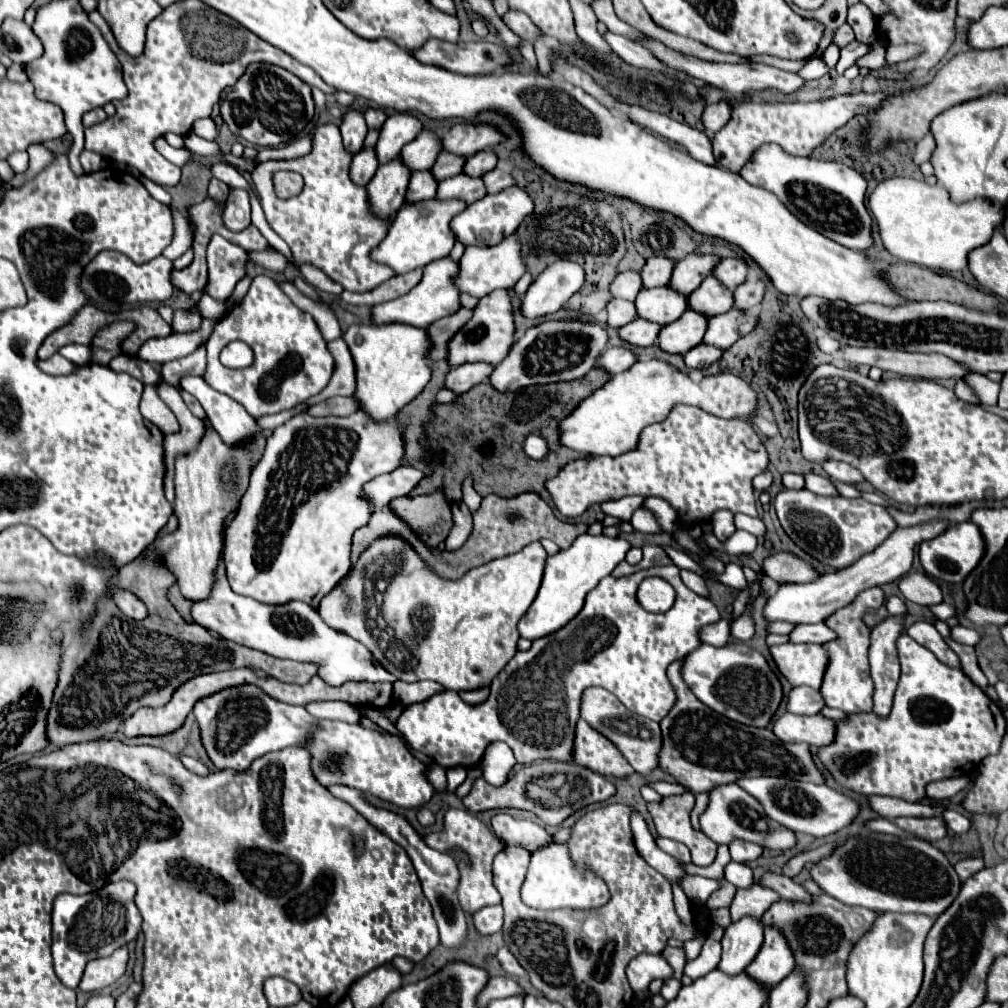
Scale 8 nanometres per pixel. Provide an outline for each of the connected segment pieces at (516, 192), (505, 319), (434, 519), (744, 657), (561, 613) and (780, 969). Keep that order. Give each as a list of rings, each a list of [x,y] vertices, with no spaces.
[[[511,186],[511,188],[505,188],[497,194],[487,194],[485,198],[469,204],[461,214],[457,214],[453,220],[451,220],[451,228],[457,236],[459,242],[463,242],[465,246],[493,246],[497,242],[501,242],[505,236],[513,234],[521,220],[525,216],[529,216],[533,212],[533,198],[517,188],[517,186]]]
[[[495,290],[487,296],[483,296],[475,308],[473,318],[453,336],[449,342],[449,364],[461,366],[465,362],[489,362],[499,364],[513,346],[513,334],[515,334],[515,322],[513,322],[513,304],[507,290]]]
[[[443,492],[425,496],[401,496],[389,504],[421,538],[427,546],[441,544],[451,530],[451,508]]]
[[[729,642],[721,648],[701,644],[701,648],[685,658],[683,680],[711,710],[745,726],[767,728],[783,700],[783,688],[777,674],[769,668],[763,654],[743,642]]]
[[[581,534],[575,538],[571,548],[561,550],[555,556],[549,556],[539,594],[525,612],[525,616],[521,618],[521,622],[517,624],[519,636],[533,642],[561,630],[569,620],[573,620],[573,616],[577,616],[577,612],[581,612],[585,596],[599,584],[601,578],[613,572],[613,568],[625,558],[629,548],[631,544],[621,536],[609,538],[605,534],[599,536]]]
[[[765,928],[765,940],[759,956],[755,956],[753,964],[745,968],[749,976],[773,988],[795,968],[793,952],[789,952],[789,944],[785,944],[785,936],[777,932],[777,928]]]

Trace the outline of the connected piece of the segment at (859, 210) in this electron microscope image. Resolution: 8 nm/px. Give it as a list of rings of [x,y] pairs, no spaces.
[[[765,144],[745,164],[741,176],[753,186],[773,192],[791,214],[837,244],[851,250],[867,250],[873,246],[873,220],[865,208],[867,180],[853,168],[817,158],[797,158],[783,152],[777,144]]]

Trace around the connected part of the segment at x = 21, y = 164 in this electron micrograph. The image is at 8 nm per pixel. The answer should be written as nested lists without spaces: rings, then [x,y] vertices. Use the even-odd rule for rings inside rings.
[[[19,151],[13,153],[8,157],[7,162],[12,167],[13,171],[17,173],[23,173],[29,166],[29,156],[27,151]]]

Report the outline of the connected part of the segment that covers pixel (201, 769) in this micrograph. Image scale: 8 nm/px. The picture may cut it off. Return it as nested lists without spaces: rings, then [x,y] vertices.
[[[179,756],[181,758],[181,762],[187,766],[187,770],[191,770],[193,774],[197,774],[197,776],[207,776],[209,774],[209,768],[203,764],[203,762],[199,762],[199,760],[195,760],[195,758],[191,758],[191,756]]]

